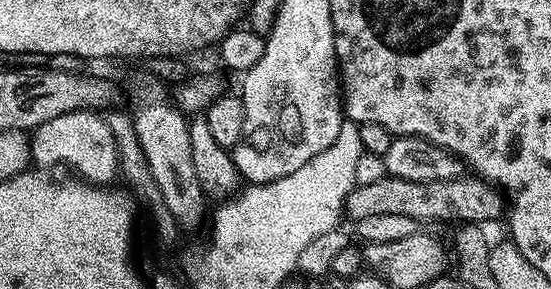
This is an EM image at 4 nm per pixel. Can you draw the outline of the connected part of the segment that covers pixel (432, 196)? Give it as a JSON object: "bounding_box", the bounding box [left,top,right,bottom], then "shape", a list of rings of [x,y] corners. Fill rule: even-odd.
{"bounding_box":[345,174,503,225],"shape":[[[463,174],[454,180],[405,180],[395,176],[380,178],[372,186],[355,186],[346,199],[345,215],[357,222],[376,214],[400,214],[412,218],[415,222],[422,220],[458,220],[462,224],[485,225],[485,220],[503,219],[503,193],[490,181],[473,174]]]}

